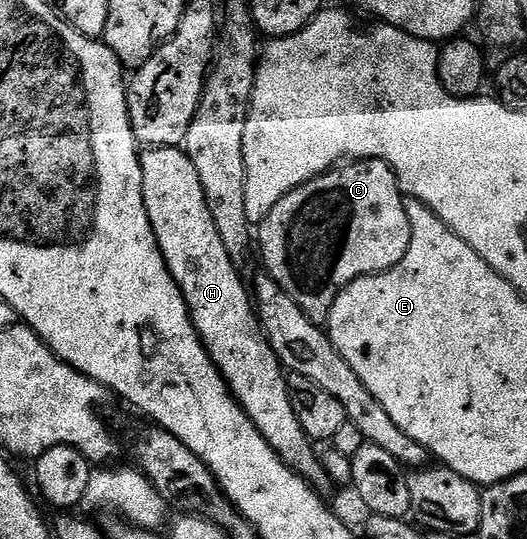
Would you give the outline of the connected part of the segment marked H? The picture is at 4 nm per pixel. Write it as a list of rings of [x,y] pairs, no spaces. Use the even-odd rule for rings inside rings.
[[[179,147],[144,148],[139,162],[143,172],[143,202],[145,211],[149,215],[149,223],[155,232],[167,270],[173,275],[177,287],[183,292],[193,327],[199,338],[203,340],[203,346],[211,356],[212,363],[218,367],[219,374],[227,380],[232,397],[249,415],[257,431],[261,431],[265,443],[269,443],[269,447],[273,447],[273,451],[277,451],[279,458],[297,475],[311,482],[316,489],[326,490],[325,487],[328,488],[329,482],[320,454],[318,452],[315,454],[316,446],[311,438],[305,435],[297,415],[293,415],[293,403],[289,403],[285,370],[279,363],[279,356],[273,351],[267,336],[262,331],[248,282],[246,285],[242,275],[239,274],[240,266],[231,258],[229,251],[225,251],[225,243],[221,243],[217,223],[213,223],[213,215],[209,215],[209,203],[201,187],[201,175],[197,175],[197,167],[193,167],[186,152]]]

